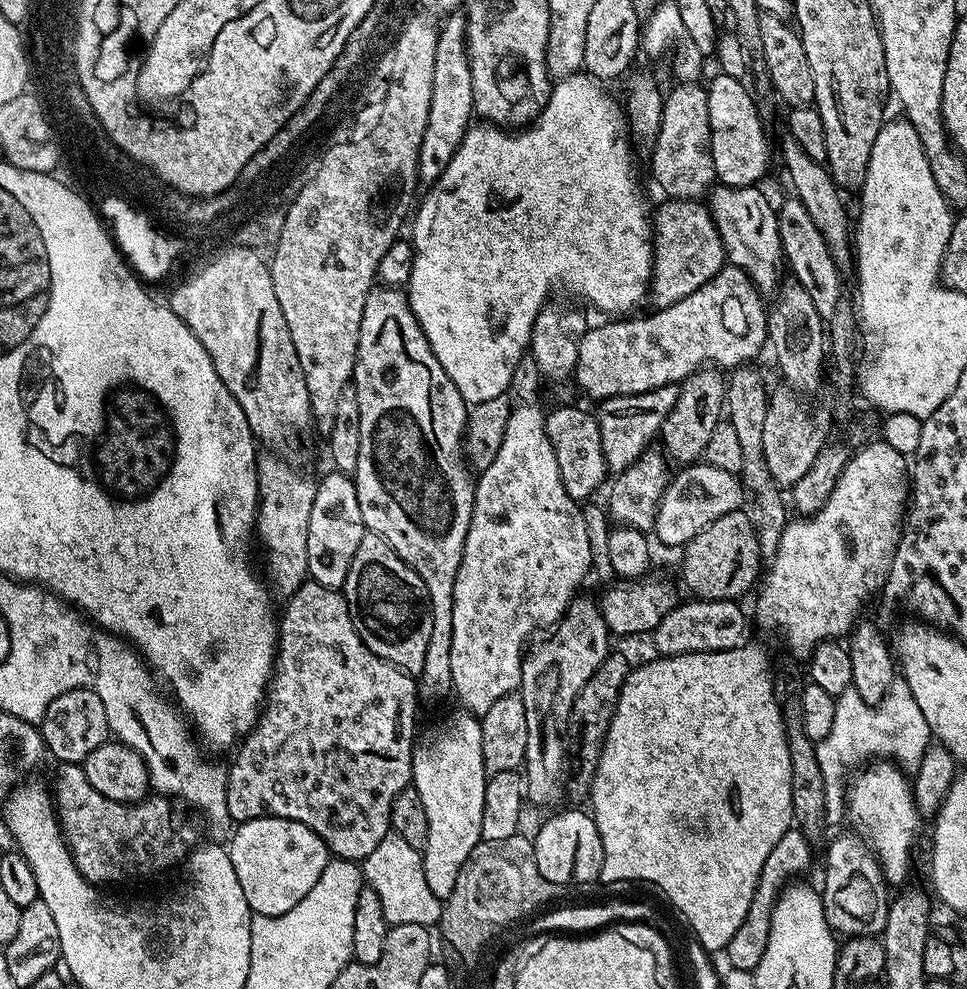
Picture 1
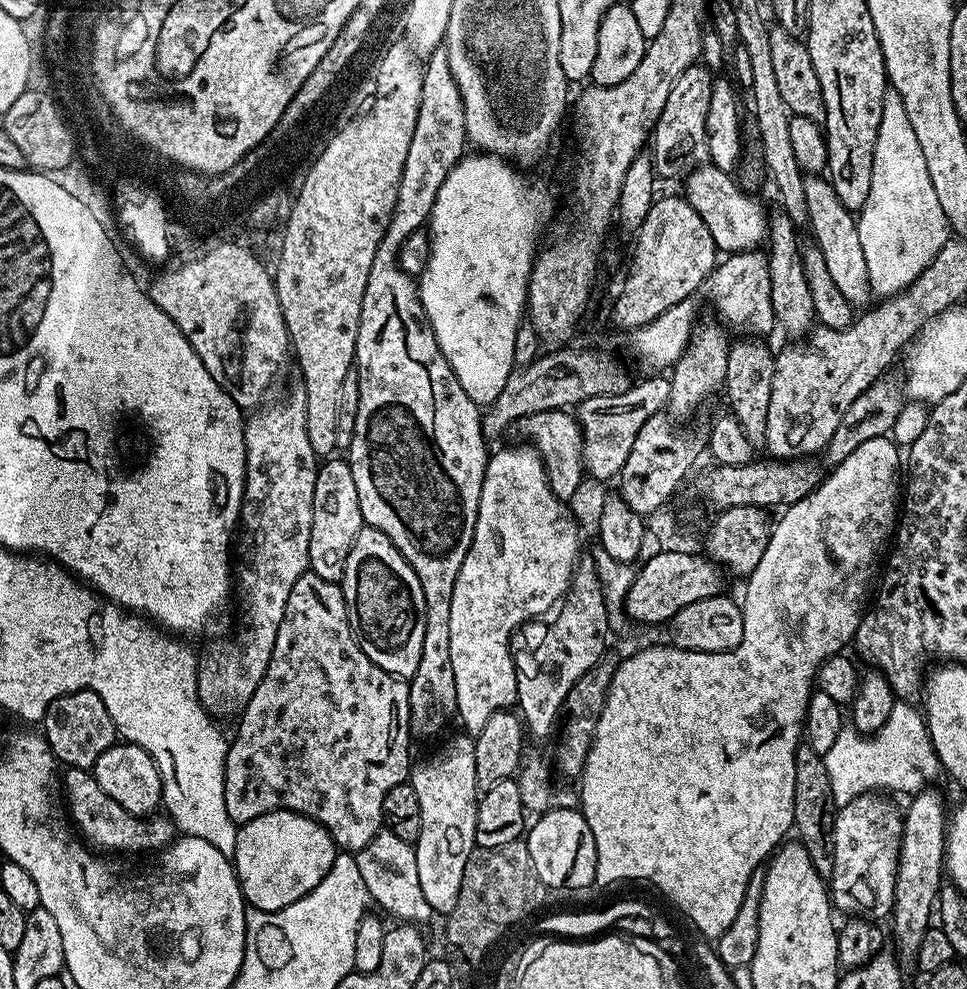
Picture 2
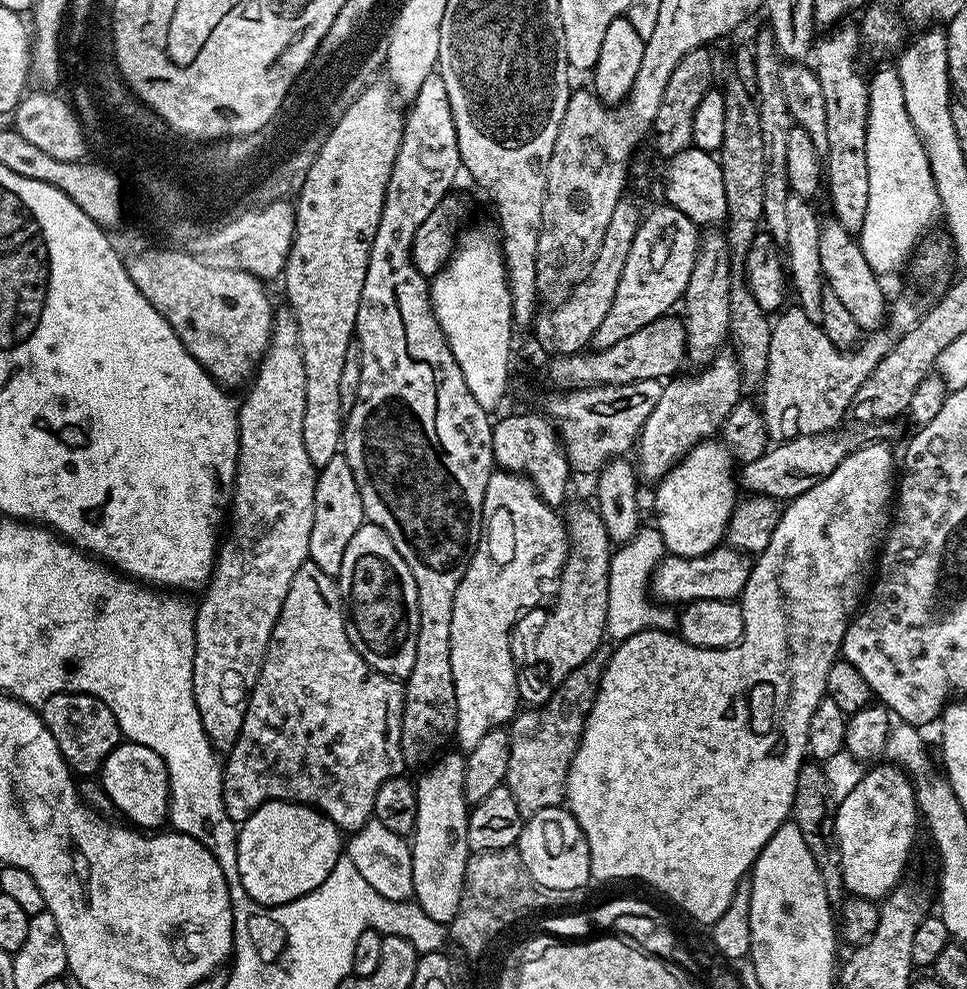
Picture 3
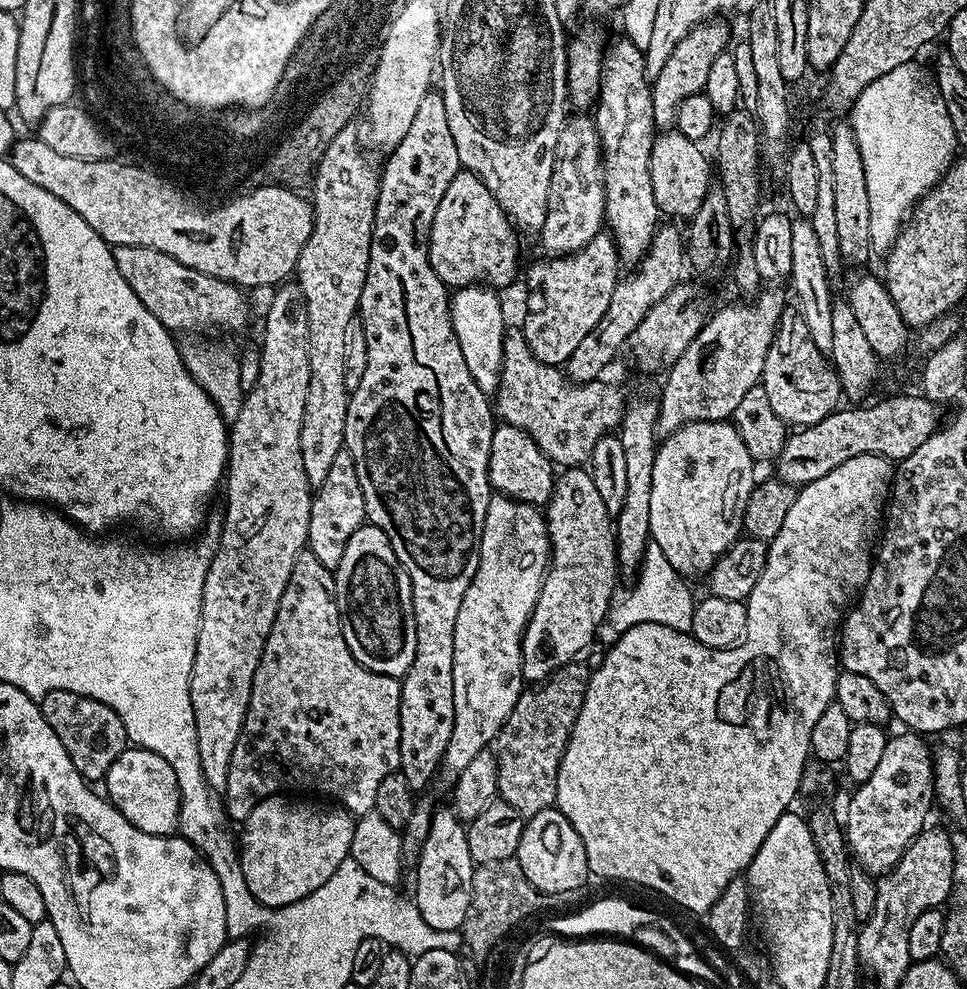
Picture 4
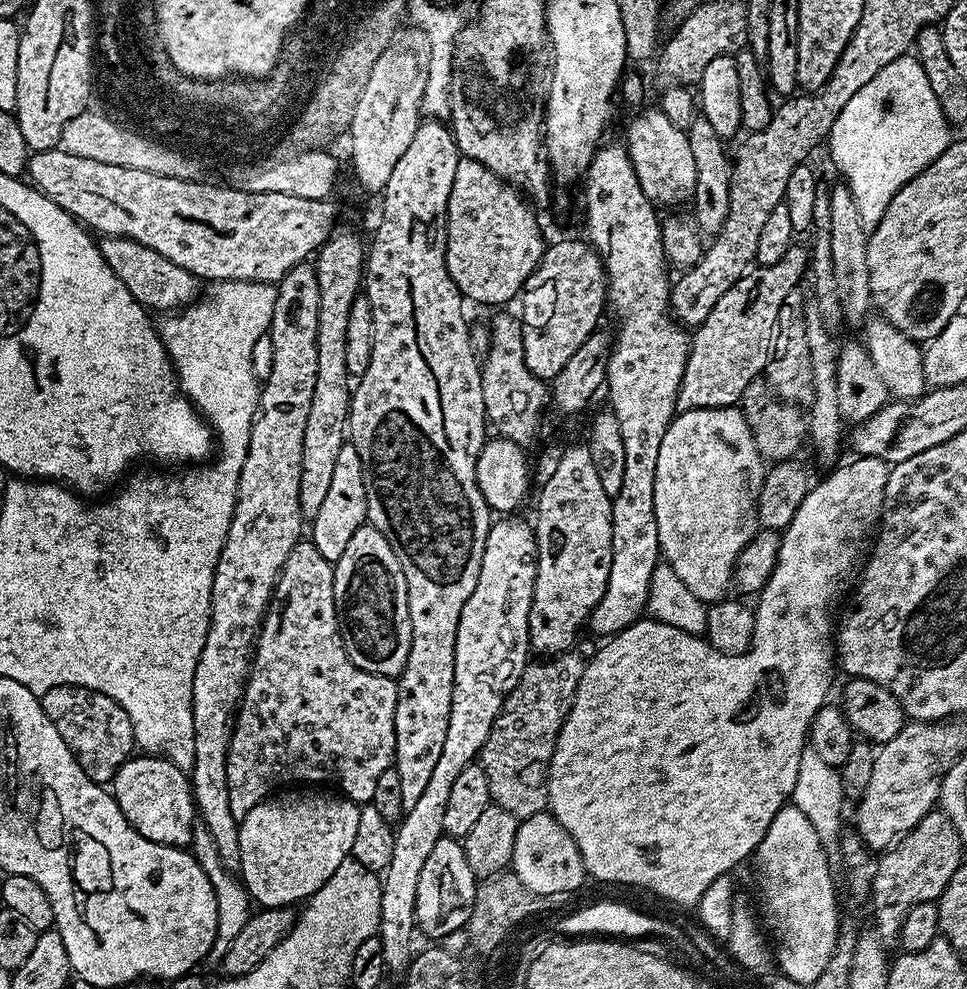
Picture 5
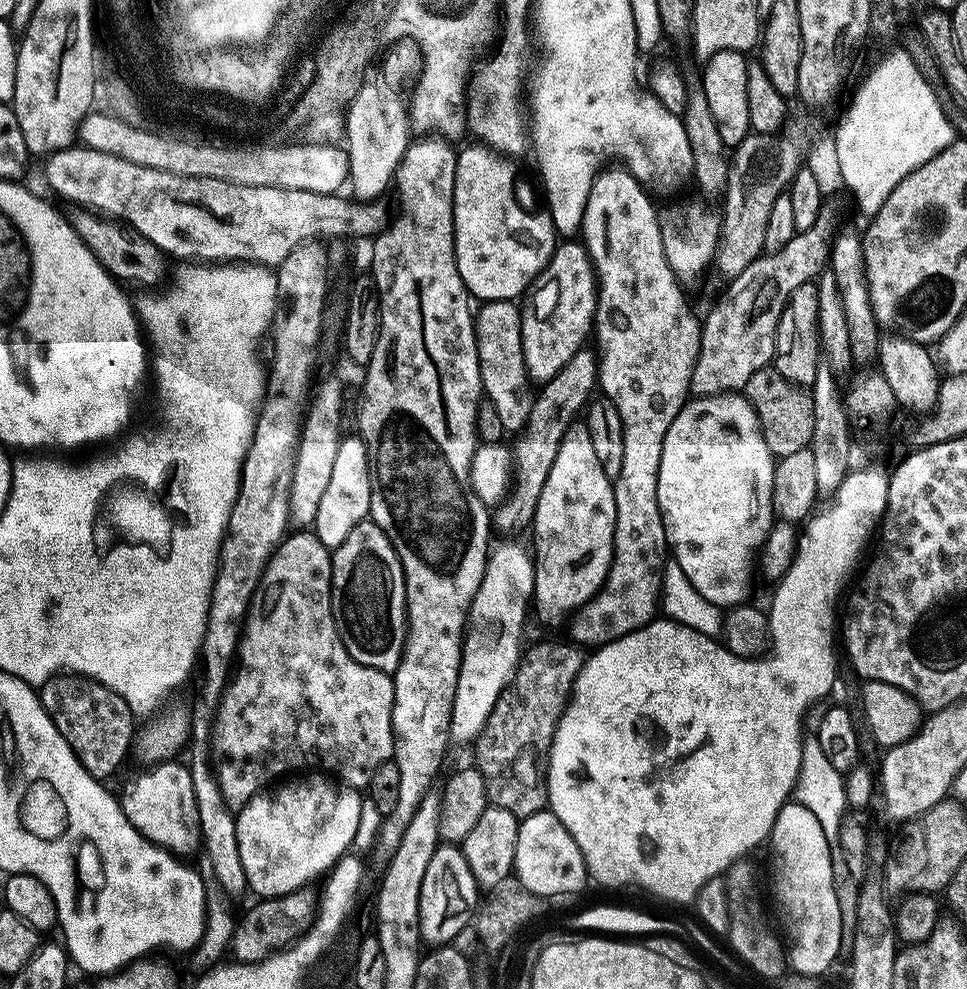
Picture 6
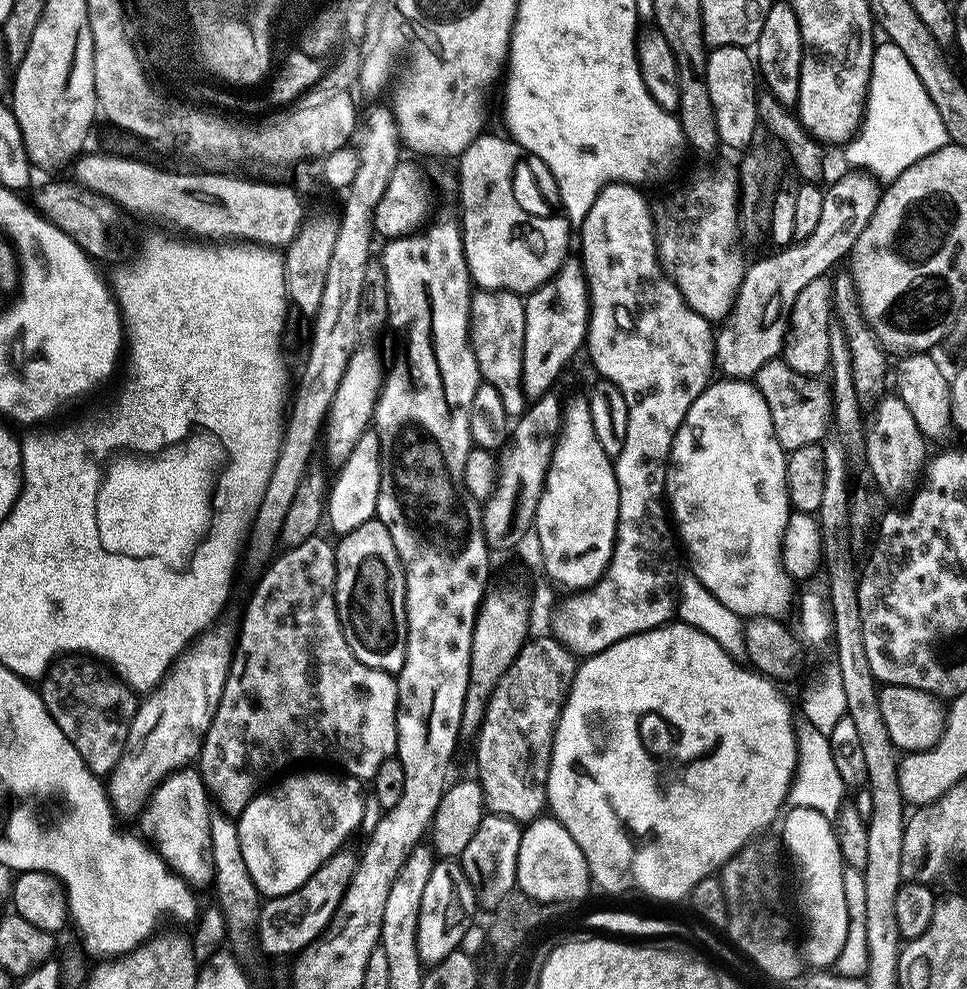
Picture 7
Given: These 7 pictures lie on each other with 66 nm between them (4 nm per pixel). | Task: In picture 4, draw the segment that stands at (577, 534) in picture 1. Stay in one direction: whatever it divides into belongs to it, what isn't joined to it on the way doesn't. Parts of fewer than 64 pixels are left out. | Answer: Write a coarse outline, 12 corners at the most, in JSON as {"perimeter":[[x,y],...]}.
{"perimeter":[[493,495],[454,622],[455,784],[525,691],[524,629],[552,543]]}

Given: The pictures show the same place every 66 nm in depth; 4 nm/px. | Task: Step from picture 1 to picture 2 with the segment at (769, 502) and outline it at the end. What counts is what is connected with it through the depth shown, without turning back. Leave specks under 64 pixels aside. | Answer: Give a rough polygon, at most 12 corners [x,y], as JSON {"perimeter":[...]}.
{"perimeter":[[729,345],[723,395],[753,449],[765,447],[775,353]]}

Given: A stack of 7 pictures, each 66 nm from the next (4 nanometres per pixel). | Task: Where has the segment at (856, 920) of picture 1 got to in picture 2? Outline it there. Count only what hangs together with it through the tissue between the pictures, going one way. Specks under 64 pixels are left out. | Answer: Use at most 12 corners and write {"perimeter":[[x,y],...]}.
{"perimeter":[[879,791],[836,813],[837,913],[891,913],[904,833]]}

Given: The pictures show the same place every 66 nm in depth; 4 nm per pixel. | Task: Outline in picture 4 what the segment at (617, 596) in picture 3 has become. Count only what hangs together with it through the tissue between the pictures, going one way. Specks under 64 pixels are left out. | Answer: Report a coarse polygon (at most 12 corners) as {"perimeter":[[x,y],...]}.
{"perimeter":[[649,543],[636,585],[613,599],[619,634],[654,622],[691,633],[698,600]]}

